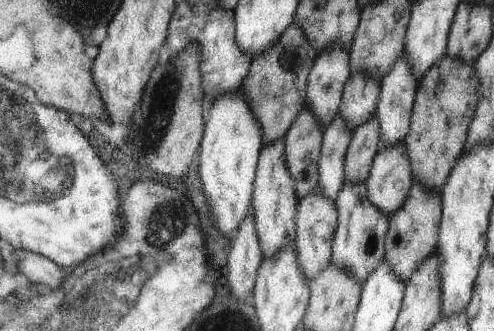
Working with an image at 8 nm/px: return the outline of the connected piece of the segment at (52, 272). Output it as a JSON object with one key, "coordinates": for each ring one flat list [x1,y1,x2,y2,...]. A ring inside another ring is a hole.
{"coordinates":[[28,251,25,259,18,265,18,270,33,284,43,284,51,288,59,288,65,282,71,269,59,266,55,261]]}

